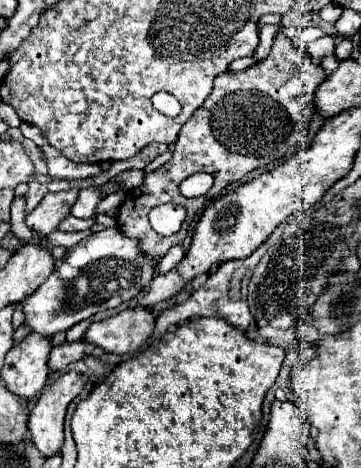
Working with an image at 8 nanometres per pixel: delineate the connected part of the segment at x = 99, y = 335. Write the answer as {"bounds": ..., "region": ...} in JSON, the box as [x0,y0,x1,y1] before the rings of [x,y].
{"bounds":[84,307,154,353],"region":[[[146,307],[126,309],[116,317],[92,323],[84,339],[108,353],[134,353],[154,331],[154,315]]]}

